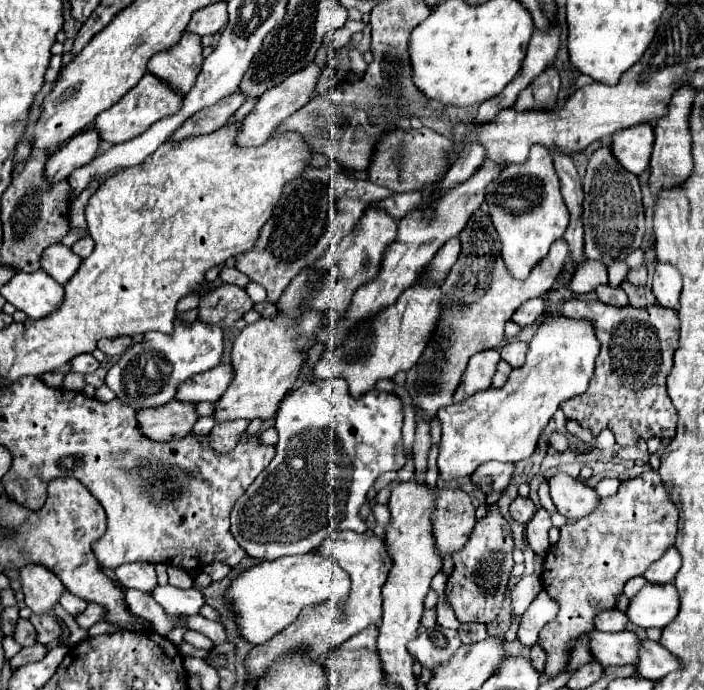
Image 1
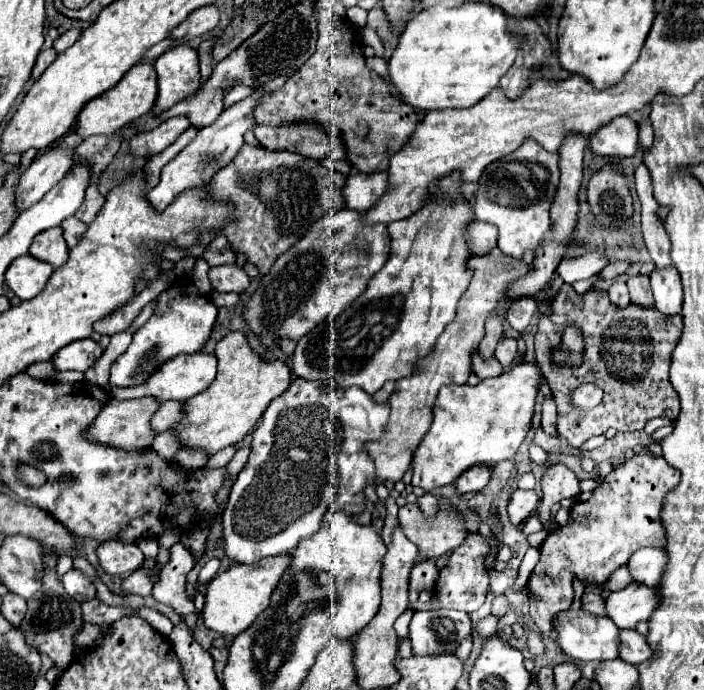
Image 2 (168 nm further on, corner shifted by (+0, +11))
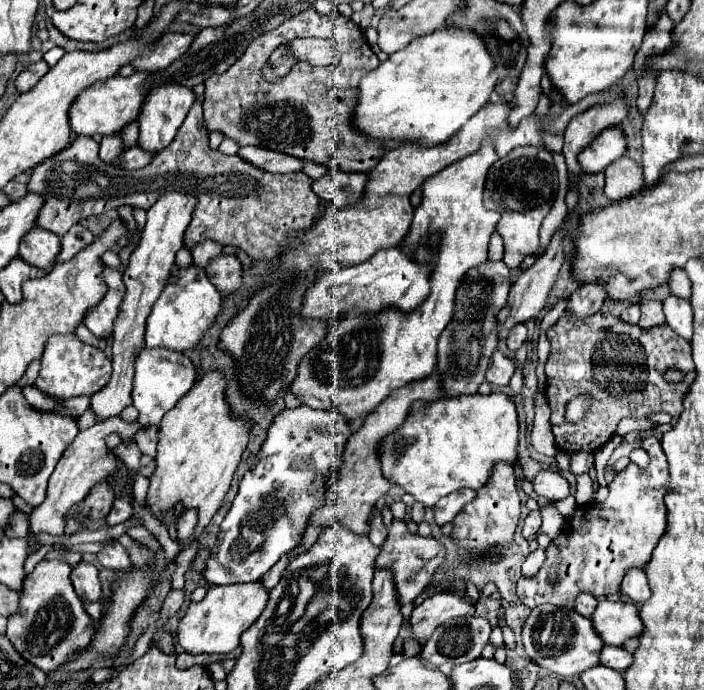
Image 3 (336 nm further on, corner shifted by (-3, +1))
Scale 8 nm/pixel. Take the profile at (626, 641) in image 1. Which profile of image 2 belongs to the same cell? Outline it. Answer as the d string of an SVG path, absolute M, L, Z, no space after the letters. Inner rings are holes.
M584 610L562 612L556 632L558 636L554 634L554 640L558 640L560 650L576 662L584 660L604 662L604 660L614 660L620 654L620 628L616 628L616 624L608 616L594 616Z

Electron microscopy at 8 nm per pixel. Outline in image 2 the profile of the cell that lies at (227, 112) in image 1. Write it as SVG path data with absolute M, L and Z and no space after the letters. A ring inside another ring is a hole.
M188 116L168 118L168 120L160 122L160 126L156 126L152 132L144 132L144 136L138 136L136 140L132 140L130 152L140 158L158 154L164 148L168 148L186 128L190 128Z

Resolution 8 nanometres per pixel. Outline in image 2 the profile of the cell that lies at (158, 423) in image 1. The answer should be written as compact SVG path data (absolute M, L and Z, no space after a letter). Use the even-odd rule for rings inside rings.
M154 396L122 400L122 402L110 398L110 402L104 406L100 416L96 418L92 428L88 430L88 436L98 438L100 442L112 444L116 448L144 448L144 446L150 446L152 440L154 440L154 434L156 434L150 420L160 406L162 406L162 402L156 400Z

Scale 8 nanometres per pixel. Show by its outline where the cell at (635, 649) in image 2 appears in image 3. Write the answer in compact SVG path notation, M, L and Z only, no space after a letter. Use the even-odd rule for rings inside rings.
M603 646L601 654L599 654L599 664L613 668L617 672L627 670L627 666L631 666L631 662L633 662L631 654L625 652L623 648L617 648L617 646Z

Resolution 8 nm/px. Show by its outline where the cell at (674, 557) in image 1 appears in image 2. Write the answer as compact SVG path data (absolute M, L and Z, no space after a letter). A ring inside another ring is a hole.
M642 548L634 552L634 556L628 560L632 580L648 586L656 586L660 582L666 564L668 564L666 548Z

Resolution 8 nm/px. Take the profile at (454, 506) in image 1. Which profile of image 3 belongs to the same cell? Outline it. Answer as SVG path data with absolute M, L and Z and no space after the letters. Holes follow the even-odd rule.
M389 508L383 510L383 520L385 520L385 526L389 528L389 536L387 536L387 542L381 546L381 552L375 560L375 568L391 570L395 590L397 590L397 600L401 606L405 606L413 602L427 588L433 572L437 570L437 566L441 566L445 552L443 552L443 546L435 538L431 536L423 538L417 534L409 534L405 522L395 520Z

